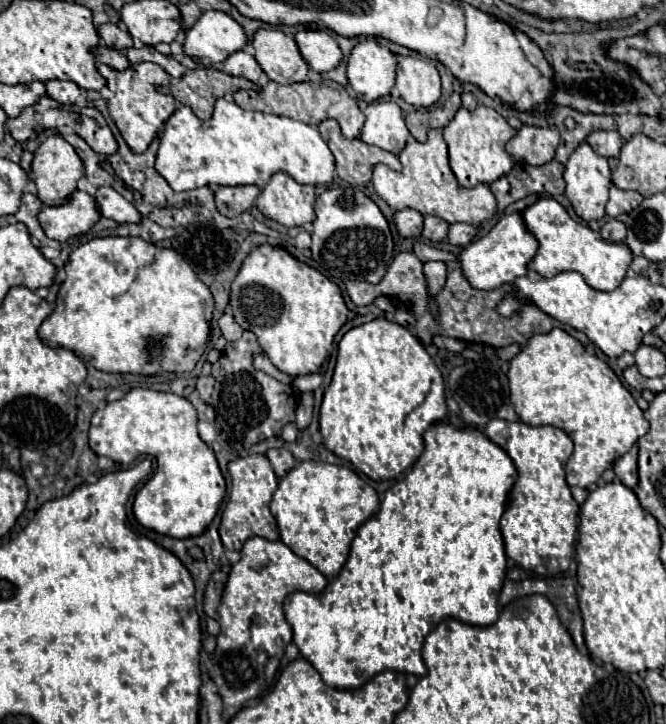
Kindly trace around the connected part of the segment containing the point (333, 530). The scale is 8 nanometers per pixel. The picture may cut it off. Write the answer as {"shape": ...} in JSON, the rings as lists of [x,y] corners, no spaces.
{"shape":[[[301,461],[285,479],[271,501],[271,515],[277,519],[281,541],[295,555],[313,563],[325,577],[333,579],[349,557],[349,547],[357,529],[379,509],[379,497],[349,467],[321,461]]]}

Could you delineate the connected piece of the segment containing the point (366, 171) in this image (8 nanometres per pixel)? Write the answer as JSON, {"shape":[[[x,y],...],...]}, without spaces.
{"shape":[[[325,119],[319,123],[319,133],[329,145],[333,157],[335,157],[335,171],[337,175],[351,183],[351,185],[365,185],[371,181],[371,171],[377,163],[385,163],[393,171],[401,171],[401,163],[397,155],[367,145],[361,139],[345,139],[341,135],[339,123],[335,119]]]}

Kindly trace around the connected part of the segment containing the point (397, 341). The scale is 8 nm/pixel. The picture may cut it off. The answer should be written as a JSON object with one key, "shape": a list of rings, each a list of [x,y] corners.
{"shape":[[[373,319],[343,335],[339,341],[335,373],[331,385],[325,389],[319,413],[319,431],[331,453],[349,461],[357,471],[365,473],[373,481],[395,479],[423,453],[423,431],[445,417],[447,405],[443,377],[421,341],[405,327],[387,319]]]}

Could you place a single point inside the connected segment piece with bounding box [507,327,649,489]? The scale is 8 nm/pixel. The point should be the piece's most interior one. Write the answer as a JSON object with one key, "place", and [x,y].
{"place":[554,380]}

